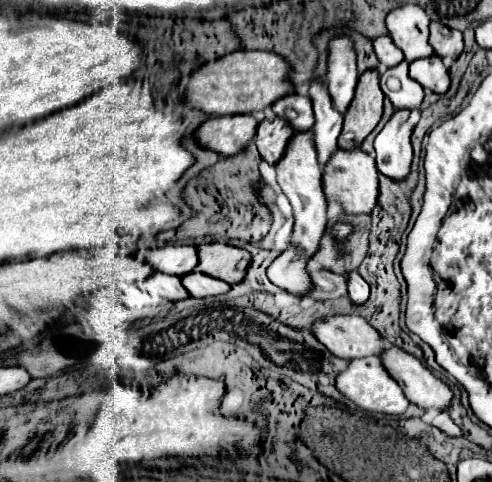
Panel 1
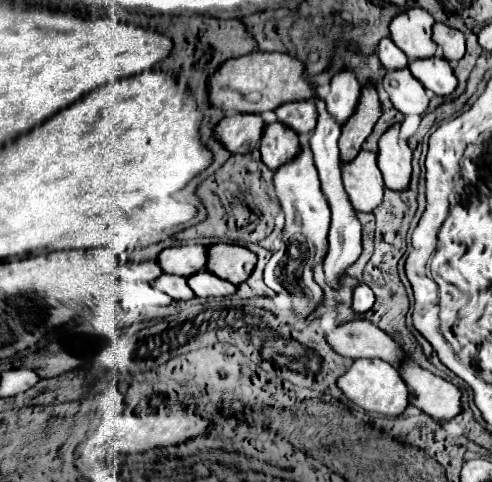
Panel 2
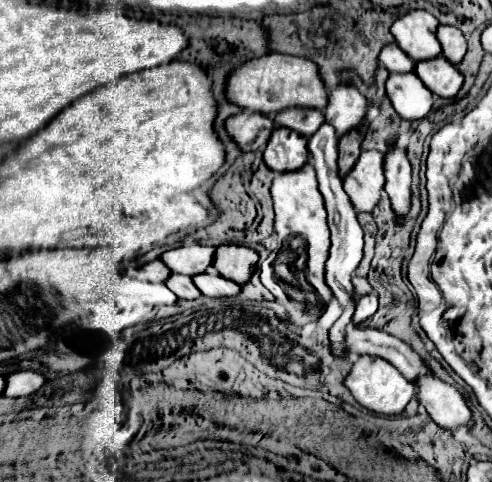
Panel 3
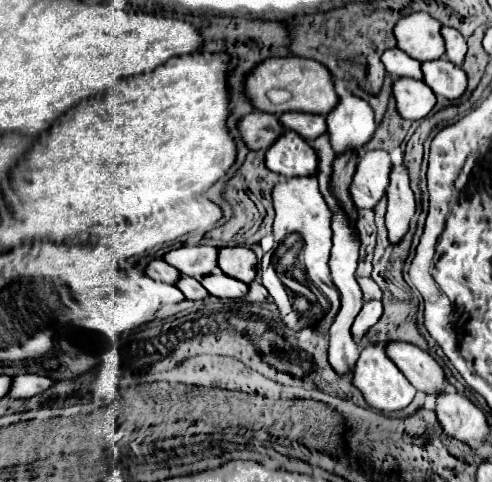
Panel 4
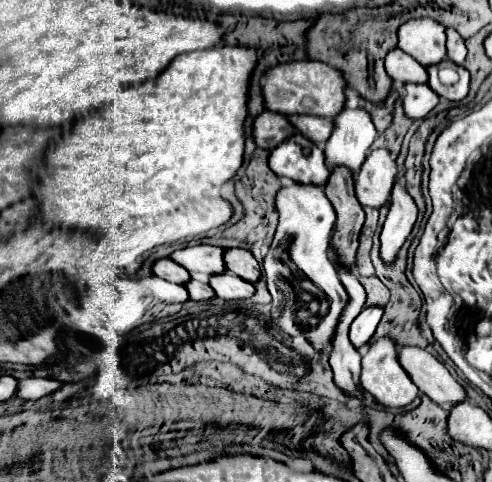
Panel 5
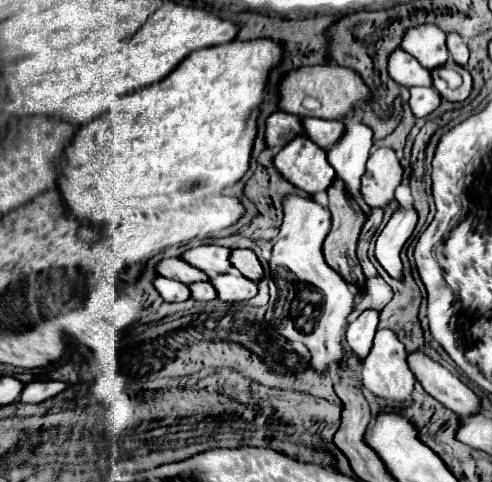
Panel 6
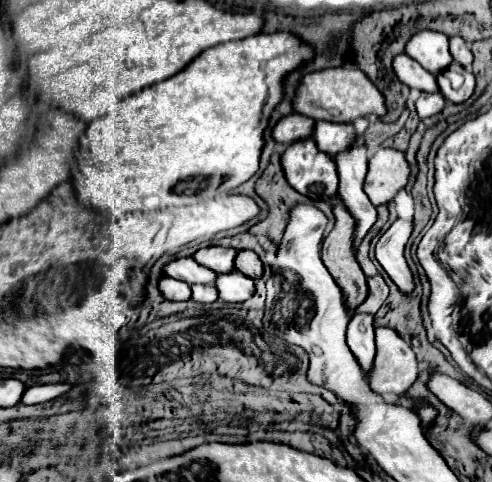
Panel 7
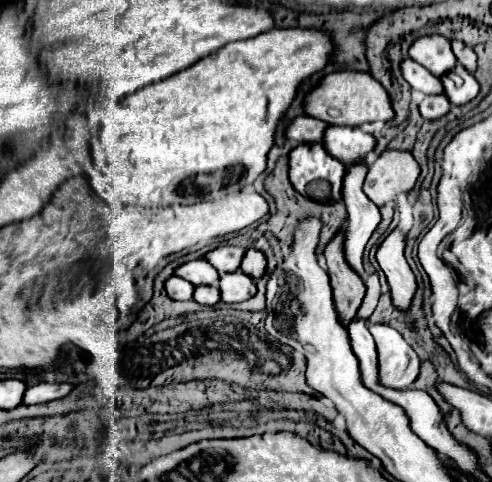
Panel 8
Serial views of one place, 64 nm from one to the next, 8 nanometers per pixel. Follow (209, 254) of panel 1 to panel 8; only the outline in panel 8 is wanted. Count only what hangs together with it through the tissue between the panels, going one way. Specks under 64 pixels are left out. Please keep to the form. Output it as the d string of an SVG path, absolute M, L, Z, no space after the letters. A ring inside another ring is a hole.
M250 248L250 250L246 252L246 256L244 256L244 260L242 260L240 270L242 270L244 274L248 274L248 276L252 276L252 278L256 278L256 280L258 280L258 278L262 278L262 276L264 276L266 266L268 266L268 262L266 262L264 252Z

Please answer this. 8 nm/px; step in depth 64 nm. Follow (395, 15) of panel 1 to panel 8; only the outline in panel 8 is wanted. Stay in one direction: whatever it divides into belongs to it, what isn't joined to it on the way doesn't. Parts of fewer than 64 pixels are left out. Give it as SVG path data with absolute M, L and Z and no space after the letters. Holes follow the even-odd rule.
M422 36L410 48L410 58L430 70L434 76L444 76L456 66L456 56L452 54L450 40L444 36Z

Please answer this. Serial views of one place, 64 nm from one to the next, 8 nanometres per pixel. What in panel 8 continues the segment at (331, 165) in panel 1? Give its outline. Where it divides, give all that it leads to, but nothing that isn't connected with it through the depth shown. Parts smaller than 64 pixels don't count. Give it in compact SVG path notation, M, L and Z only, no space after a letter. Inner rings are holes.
M386 150L368 166L364 180L364 194L376 204L384 206L398 194L414 190L420 176L420 166L412 152Z

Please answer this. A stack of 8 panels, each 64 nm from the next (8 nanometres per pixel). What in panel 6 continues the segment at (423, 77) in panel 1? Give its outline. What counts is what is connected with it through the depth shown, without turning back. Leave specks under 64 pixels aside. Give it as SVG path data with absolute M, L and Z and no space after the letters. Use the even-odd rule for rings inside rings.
M456 66L456 70L458 70L460 76L464 78L462 86L456 88L456 90L448 88L448 84L438 76L438 70L432 72L432 80L434 80L434 88L438 90L438 94L440 94L442 98L446 98L446 100L450 100L450 102L464 102L464 100L470 96L470 92L472 92L472 76L470 76L470 72L464 70L462 66Z

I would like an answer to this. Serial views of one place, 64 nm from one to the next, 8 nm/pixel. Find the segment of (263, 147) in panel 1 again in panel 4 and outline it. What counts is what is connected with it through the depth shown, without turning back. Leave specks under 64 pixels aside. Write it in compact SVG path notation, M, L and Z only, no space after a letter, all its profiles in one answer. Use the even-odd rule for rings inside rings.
M286 130L266 152L266 166L286 178L318 176L316 150L292 130Z

